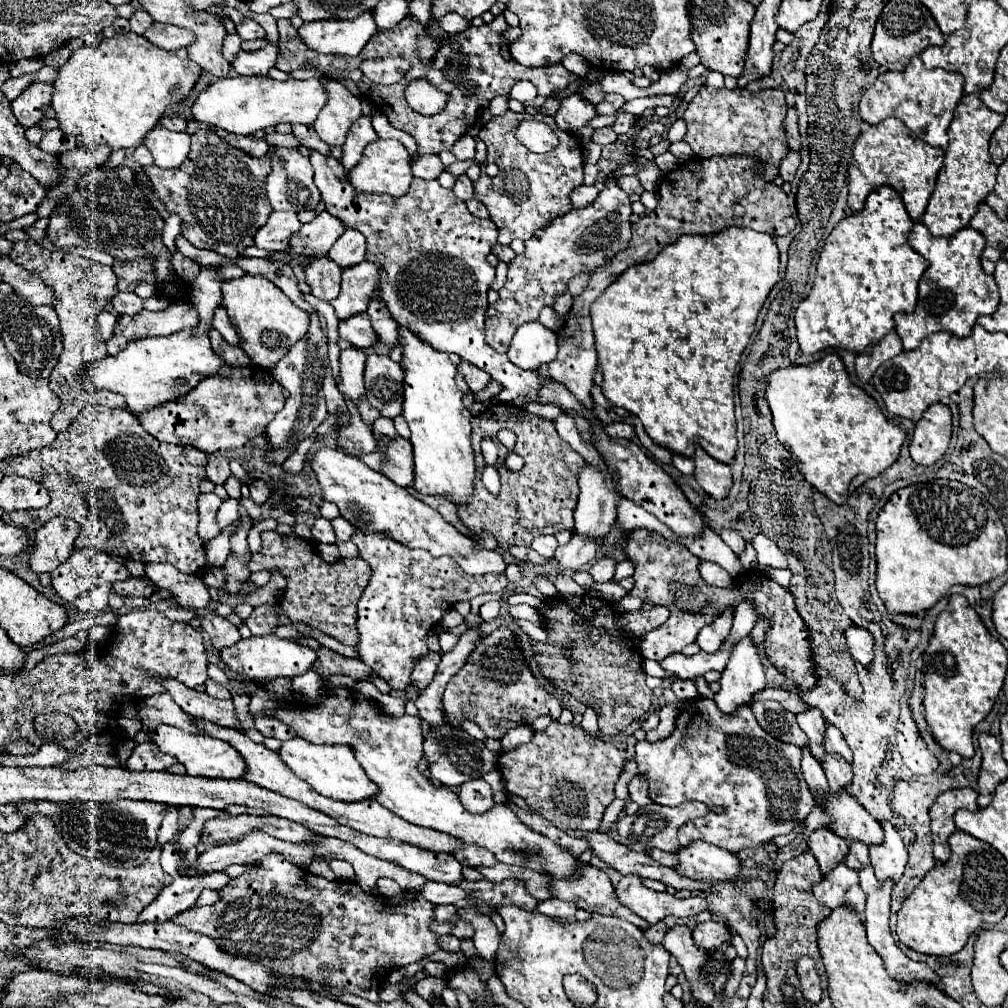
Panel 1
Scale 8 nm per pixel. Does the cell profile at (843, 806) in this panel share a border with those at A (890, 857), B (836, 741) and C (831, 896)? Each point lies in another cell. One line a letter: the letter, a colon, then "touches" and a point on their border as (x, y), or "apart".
A: touches (883, 838)
B: apart
C: apart

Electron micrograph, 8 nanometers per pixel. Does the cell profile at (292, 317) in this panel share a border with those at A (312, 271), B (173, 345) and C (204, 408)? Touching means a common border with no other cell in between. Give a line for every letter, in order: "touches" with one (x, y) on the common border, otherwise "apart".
A: apart
B: touches (221, 292)
C: touches (259, 365)

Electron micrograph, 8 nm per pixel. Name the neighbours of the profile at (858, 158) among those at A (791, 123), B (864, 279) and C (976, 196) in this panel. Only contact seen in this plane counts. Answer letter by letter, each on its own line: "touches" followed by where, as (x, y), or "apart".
A: apart
B: touches (896, 192)
C: touches (934, 185)

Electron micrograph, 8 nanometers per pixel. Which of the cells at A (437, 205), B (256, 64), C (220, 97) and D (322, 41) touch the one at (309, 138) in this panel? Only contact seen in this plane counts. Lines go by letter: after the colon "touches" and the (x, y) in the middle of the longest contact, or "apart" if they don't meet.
A: touches (320, 153)
B: apart
C: touches (301, 124)
D: apart

